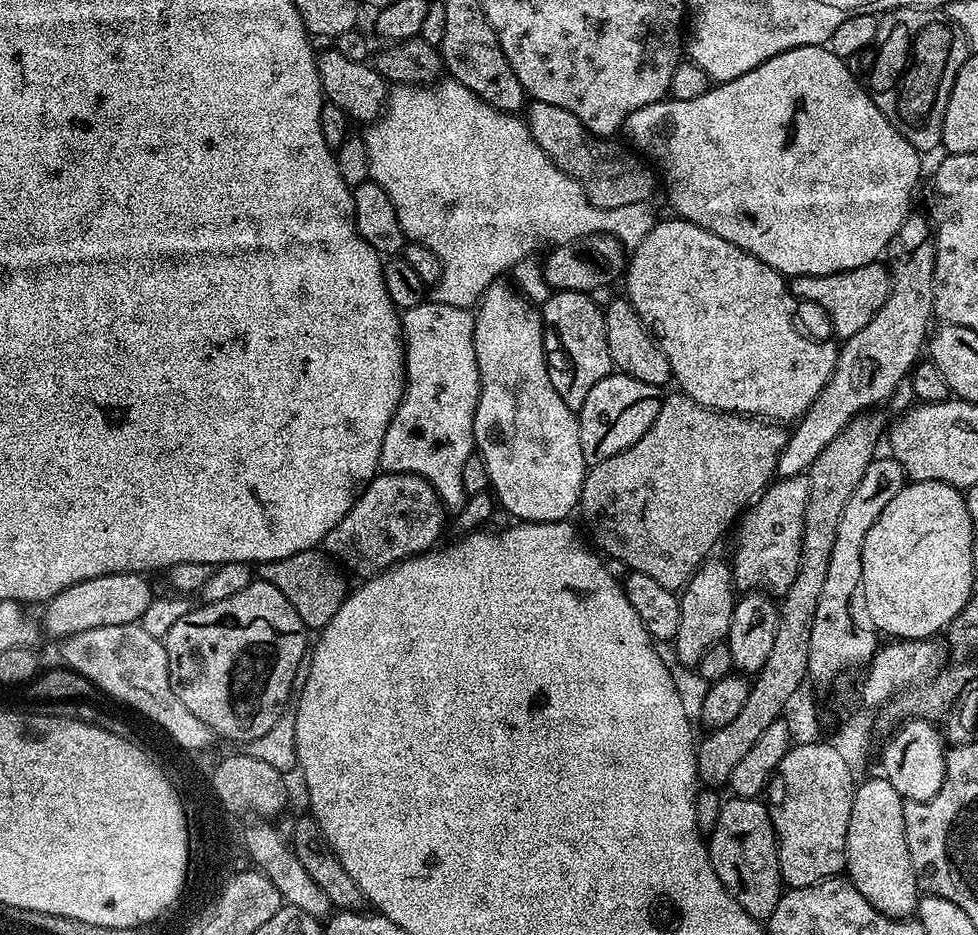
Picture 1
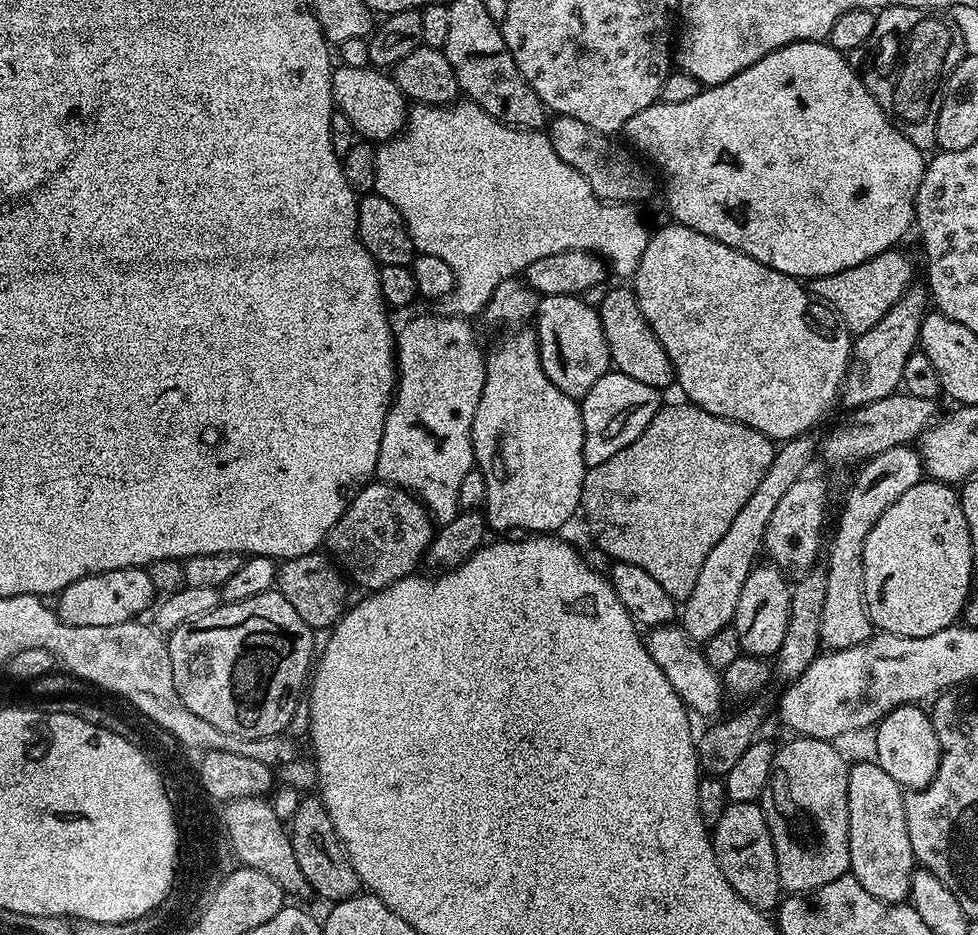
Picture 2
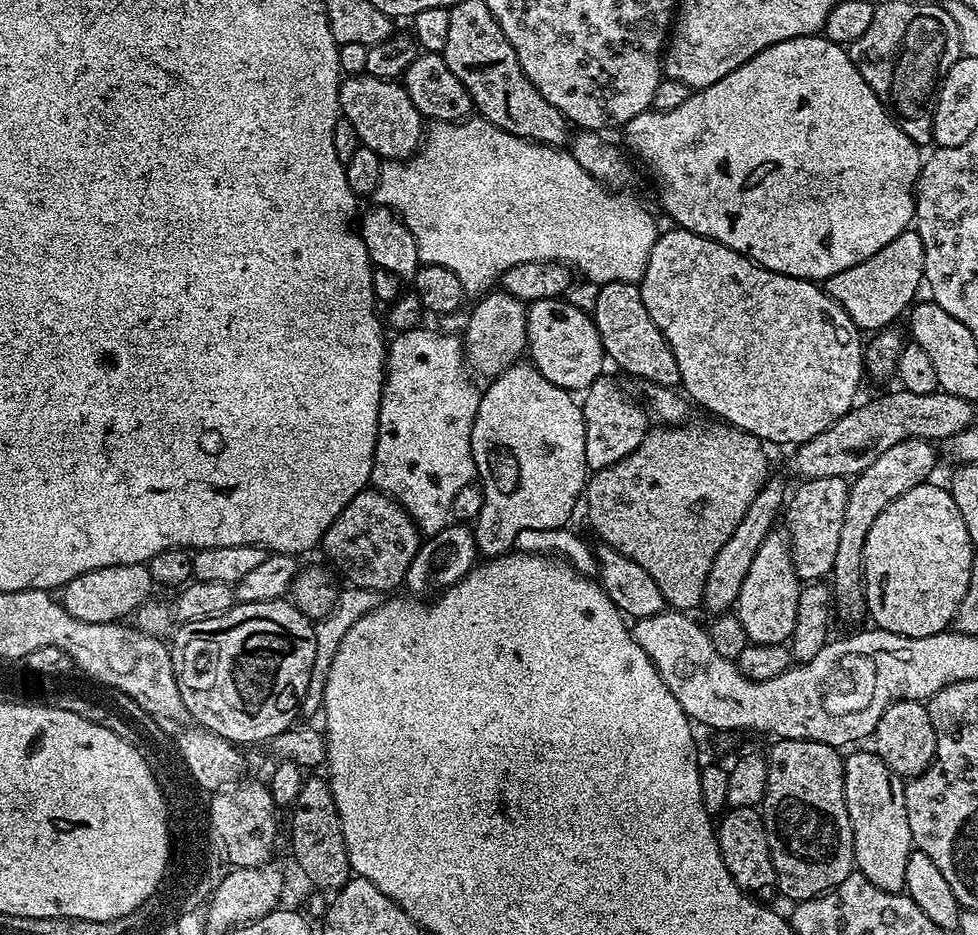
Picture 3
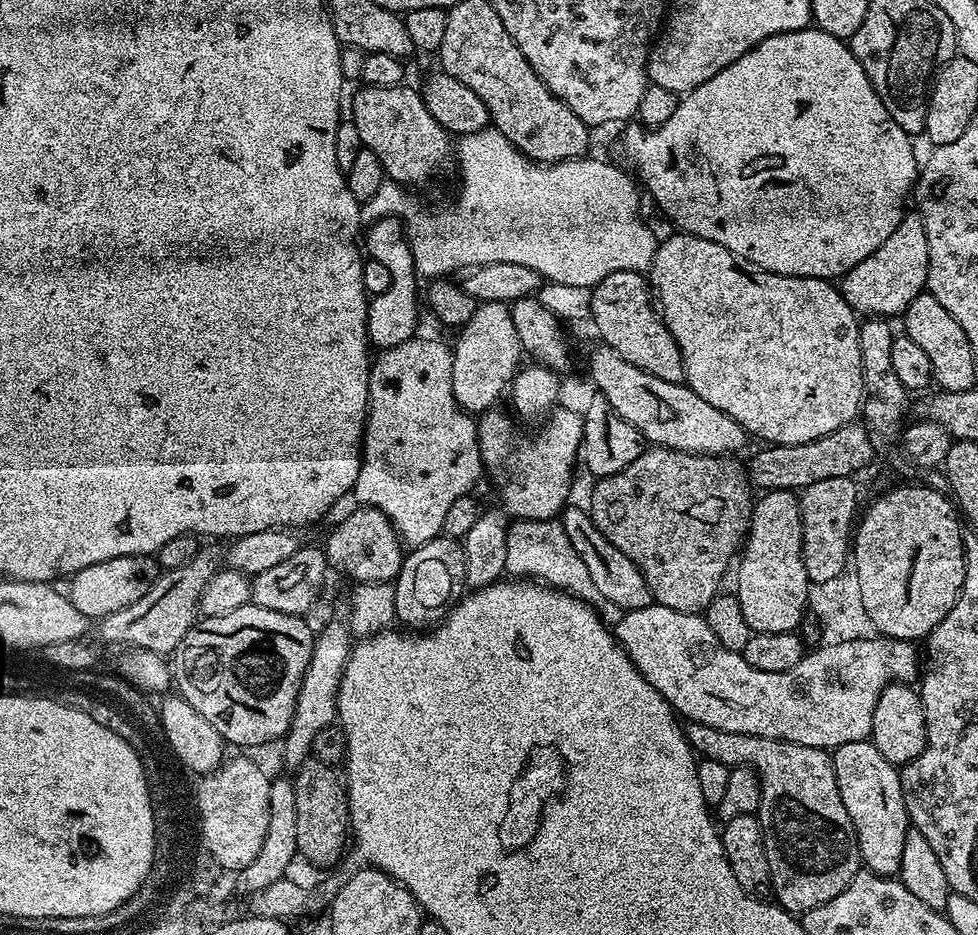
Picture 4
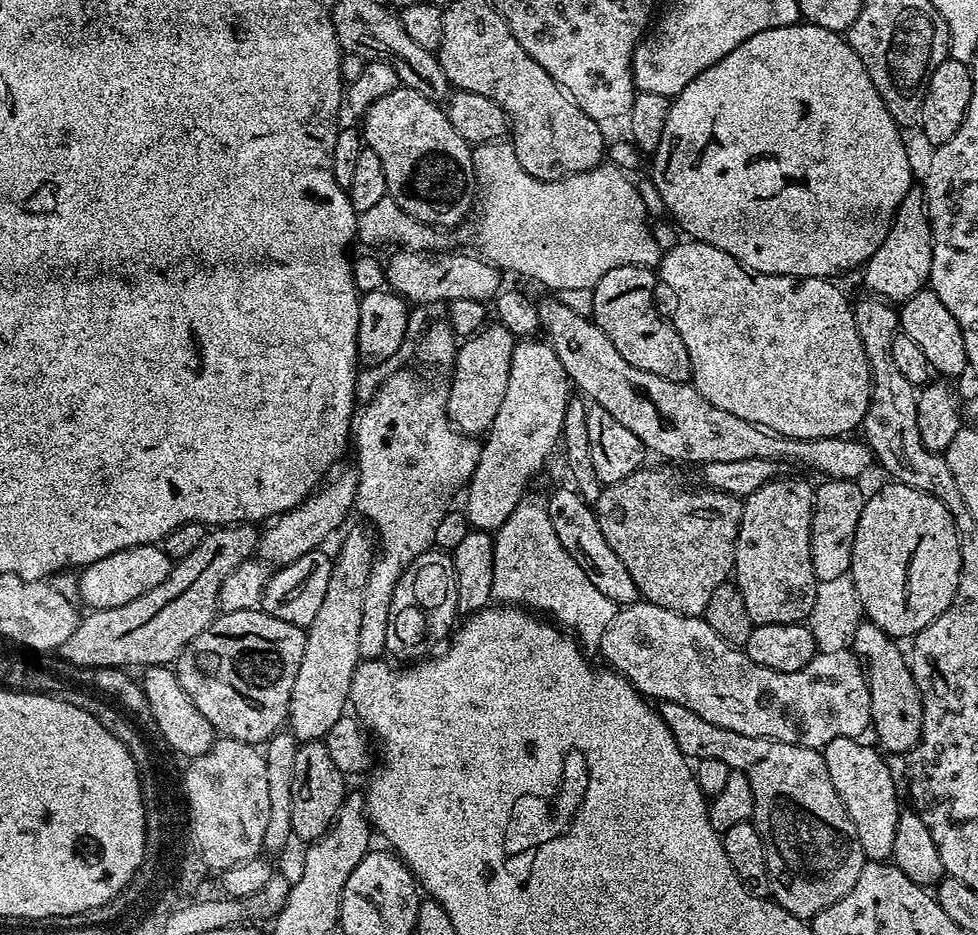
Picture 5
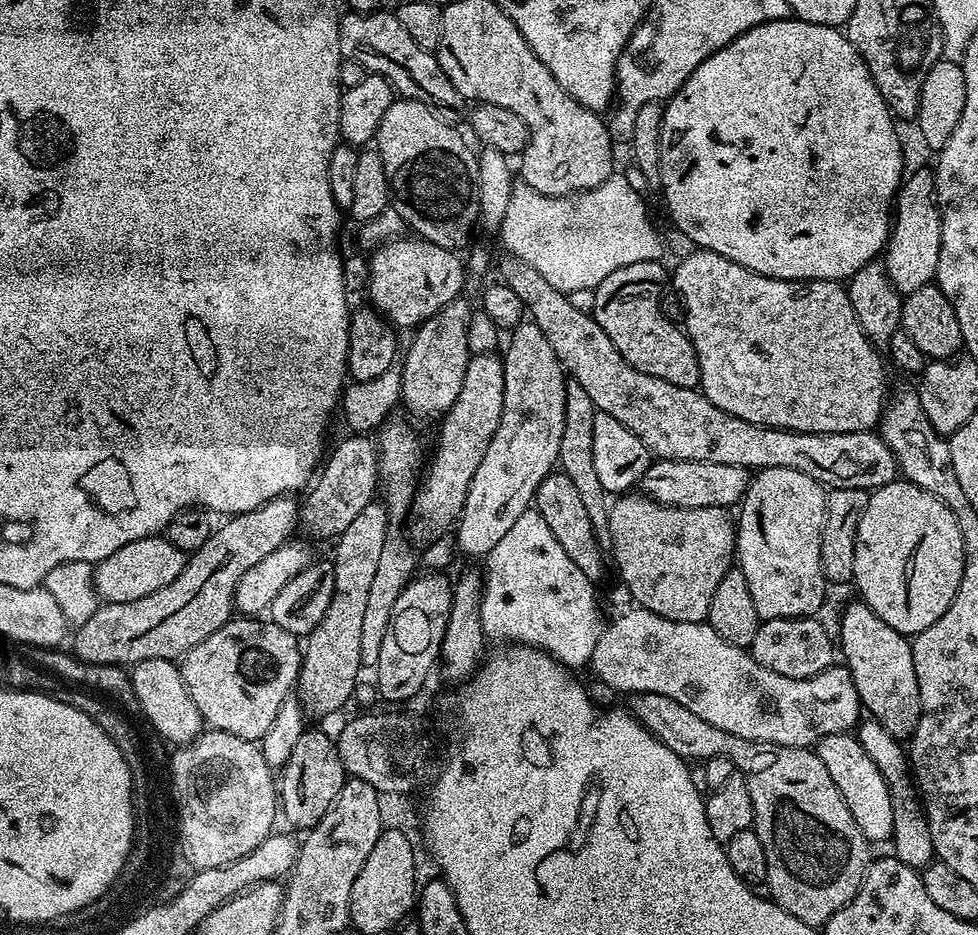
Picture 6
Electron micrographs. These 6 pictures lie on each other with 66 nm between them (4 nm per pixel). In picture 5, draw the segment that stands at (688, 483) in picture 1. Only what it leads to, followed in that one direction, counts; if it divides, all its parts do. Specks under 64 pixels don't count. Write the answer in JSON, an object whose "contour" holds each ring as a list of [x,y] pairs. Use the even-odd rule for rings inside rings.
{"contour":[[[645,466],[639,468],[634,474],[622,478],[622,482],[603,485],[601,496],[594,503],[598,526],[602,526],[602,534],[610,546],[610,550],[614,550],[614,554],[618,554],[618,558],[622,558],[622,562],[626,562],[626,570],[630,570],[630,578],[634,578],[634,582],[638,586],[643,599],[648,600],[654,606],[663,606],[666,610],[674,610],[674,614],[703,617],[706,606],[709,604],[712,595],[714,595],[714,590],[718,590],[718,586],[729,583],[730,577],[733,575],[736,566],[736,539],[738,538],[740,523],[742,522],[744,506],[737,497],[725,492],[713,492],[711,490],[699,492],[696,488],[687,488],[680,481],[679,474],[672,469],[675,467],[664,467],[668,468]]]}

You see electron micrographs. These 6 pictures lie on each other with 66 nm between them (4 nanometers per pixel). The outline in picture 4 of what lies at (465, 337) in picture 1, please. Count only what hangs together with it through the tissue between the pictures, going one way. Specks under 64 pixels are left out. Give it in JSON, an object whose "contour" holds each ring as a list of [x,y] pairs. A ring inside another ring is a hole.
{"contour":[[[413,338],[393,348],[385,348],[371,361],[368,374],[368,423],[364,425],[364,443],[355,503],[380,508],[396,525],[401,541],[409,549],[422,546],[442,533],[442,522],[458,498],[469,495],[480,480],[485,466],[480,461],[476,437],[477,421],[461,408],[454,396],[452,348],[440,340]]]}

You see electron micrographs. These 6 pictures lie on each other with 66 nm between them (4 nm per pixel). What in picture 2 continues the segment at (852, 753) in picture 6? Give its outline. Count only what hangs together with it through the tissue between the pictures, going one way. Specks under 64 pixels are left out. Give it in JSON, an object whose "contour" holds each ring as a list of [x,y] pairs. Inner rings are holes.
{"contour":[[[871,759],[861,764],[853,763],[848,769],[848,821],[850,822],[850,874],[862,882],[866,894],[874,894],[876,900],[887,904],[902,904],[908,900],[908,891],[914,871],[914,857],[910,846],[910,830],[906,830],[904,809],[905,789],[901,788],[882,766]]]}

